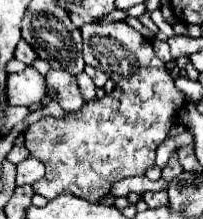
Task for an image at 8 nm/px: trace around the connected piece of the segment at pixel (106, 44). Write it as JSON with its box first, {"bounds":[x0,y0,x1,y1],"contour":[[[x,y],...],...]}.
{"bounds":[25,22,185,202],"contour":[[[127,22],[85,24],[81,26],[81,34],[85,64],[103,70],[115,82],[115,90],[100,99],[85,102],[77,112],[69,112],[63,119],[41,118],[25,132],[25,146],[31,156],[45,164],[45,176],[33,184],[33,190],[47,200],[55,200],[61,192],[71,192],[73,196],[89,202],[99,202],[101,196],[109,194],[113,182],[127,176],[143,176],[155,166],[155,150],[167,138],[181,108],[185,106],[185,94],[177,90],[165,64],[155,56],[151,40],[143,38]]]}

